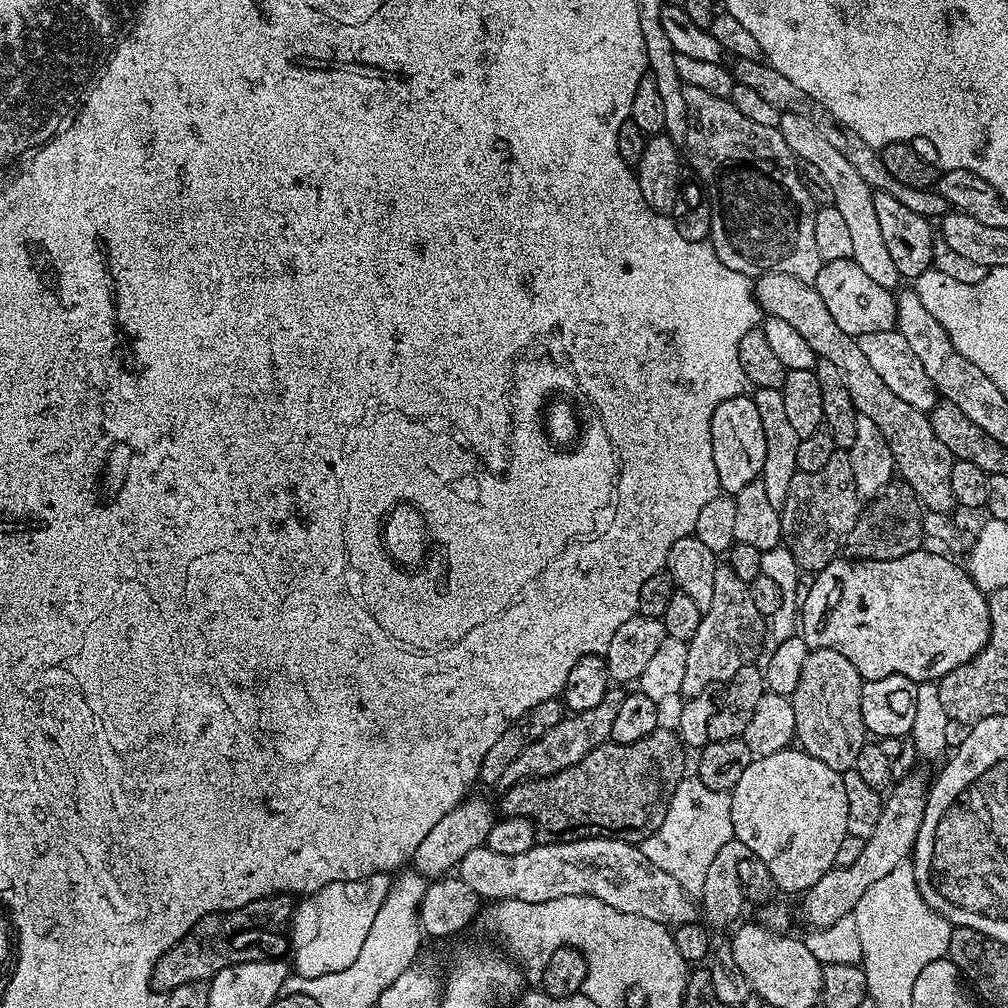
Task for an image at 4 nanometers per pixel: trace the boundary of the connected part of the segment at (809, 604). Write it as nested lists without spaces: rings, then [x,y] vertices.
[[[921,550],[910,554],[902,554],[902,558],[894,558],[893,560],[837,558],[832,563],[827,564],[820,572],[815,573],[811,580],[812,585],[809,586],[808,593],[804,596],[804,613],[801,611],[798,616],[799,627],[804,627],[802,637],[808,644],[809,649],[829,648],[830,650],[838,650],[838,654],[844,655],[845,658],[850,658],[850,662],[854,662],[858,674],[864,681],[886,678],[890,674],[902,674],[906,678],[917,682],[938,682],[946,674],[950,674],[950,670],[973,660],[988,644],[988,631],[990,630],[988,596],[980,591],[980,587],[972,581],[971,576],[961,565],[959,568],[954,561],[947,560],[946,557],[939,556],[936,552]]]

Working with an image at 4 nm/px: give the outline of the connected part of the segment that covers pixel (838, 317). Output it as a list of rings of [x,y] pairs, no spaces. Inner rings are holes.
[[[825,260],[818,270],[815,288],[834,318],[834,326],[846,334],[859,337],[862,334],[890,332],[896,327],[896,296],[893,289],[878,286],[851,260]]]

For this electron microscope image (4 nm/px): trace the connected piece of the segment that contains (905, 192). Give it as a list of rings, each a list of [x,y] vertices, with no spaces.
[[[763,59],[736,60],[733,65],[731,65],[730,71],[735,83],[750,86],[750,90],[755,90],[761,98],[770,102],[770,106],[774,106],[782,114],[793,112],[809,117],[822,134],[822,138],[826,138],[826,142],[830,142],[830,146],[834,146],[834,150],[838,150],[838,154],[842,154],[842,158],[846,158],[846,162],[850,162],[850,166],[854,166],[854,170],[858,170],[859,176],[866,178],[866,182],[873,190],[898,198],[898,202],[902,202],[902,206],[906,206],[906,210],[914,210],[914,214],[919,216],[939,218],[949,211],[948,204],[935,190],[902,187],[890,174],[890,170],[886,170],[886,164],[882,162],[877,149],[862,142],[862,138],[858,138],[858,134],[854,134],[854,130],[850,130],[845,124],[839,124],[825,108],[819,107],[807,94],[798,90],[798,86],[794,86],[794,82],[790,82],[790,78],[778,74],[778,70],[771,68]]]

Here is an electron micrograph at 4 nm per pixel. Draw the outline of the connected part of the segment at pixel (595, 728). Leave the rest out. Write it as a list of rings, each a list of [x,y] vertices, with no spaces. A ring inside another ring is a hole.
[[[612,686],[602,698],[602,702],[598,702],[598,706],[565,715],[564,719],[558,722],[558,726],[546,730],[542,738],[527,744],[522,754],[518,754],[518,758],[514,758],[510,766],[506,766],[499,787],[513,788],[521,780],[545,780],[547,776],[553,776],[582,762],[582,758],[586,758],[590,750],[598,750],[598,746],[609,743],[614,730],[614,718],[618,715],[618,709],[622,707],[625,695],[623,687]]]

